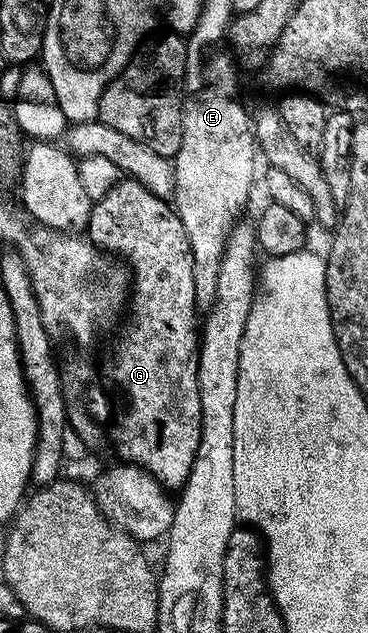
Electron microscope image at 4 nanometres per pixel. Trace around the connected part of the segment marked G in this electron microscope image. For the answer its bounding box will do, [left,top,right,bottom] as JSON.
[88,180,201,488]

